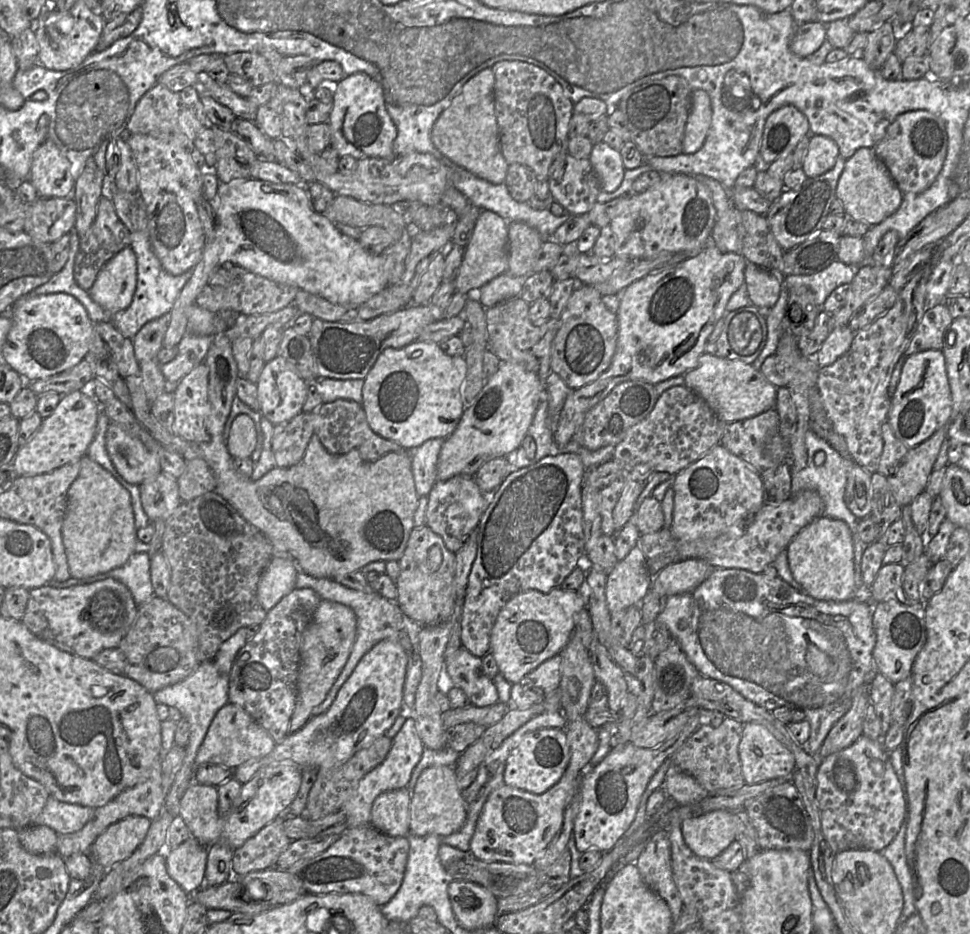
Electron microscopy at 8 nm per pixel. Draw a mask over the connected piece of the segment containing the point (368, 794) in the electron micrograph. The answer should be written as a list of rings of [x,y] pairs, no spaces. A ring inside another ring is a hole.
[[[407,718],[392,739],[392,746],[385,760],[359,781],[350,797],[342,804],[340,811],[346,814],[347,830],[371,825],[371,809],[378,795],[386,791],[407,788],[413,769],[422,757],[423,749],[424,744],[417,733],[414,718]]]

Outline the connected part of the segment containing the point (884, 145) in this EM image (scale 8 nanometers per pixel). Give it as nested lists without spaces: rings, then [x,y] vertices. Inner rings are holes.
[[[920,109],[899,114],[873,150],[904,194],[921,193],[935,181],[943,167],[947,148],[948,139],[943,120],[927,110]]]

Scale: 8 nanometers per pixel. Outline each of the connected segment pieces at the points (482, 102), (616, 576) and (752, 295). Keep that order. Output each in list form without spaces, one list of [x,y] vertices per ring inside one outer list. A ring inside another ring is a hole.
[[[491,67],[470,78],[435,122],[431,139],[435,148],[455,165],[492,184],[505,182],[508,163],[499,140],[494,100],[495,76]]]
[[[638,540],[628,555],[607,573],[605,598],[610,613],[639,605],[651,588],[652,579]]]
[[[748,262],[745,269],[744,288],[751,304],[760,311],[771,310],[782,289],[781,272],[770,272]]]

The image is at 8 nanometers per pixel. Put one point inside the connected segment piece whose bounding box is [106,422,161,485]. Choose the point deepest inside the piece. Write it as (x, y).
(133, 461)

